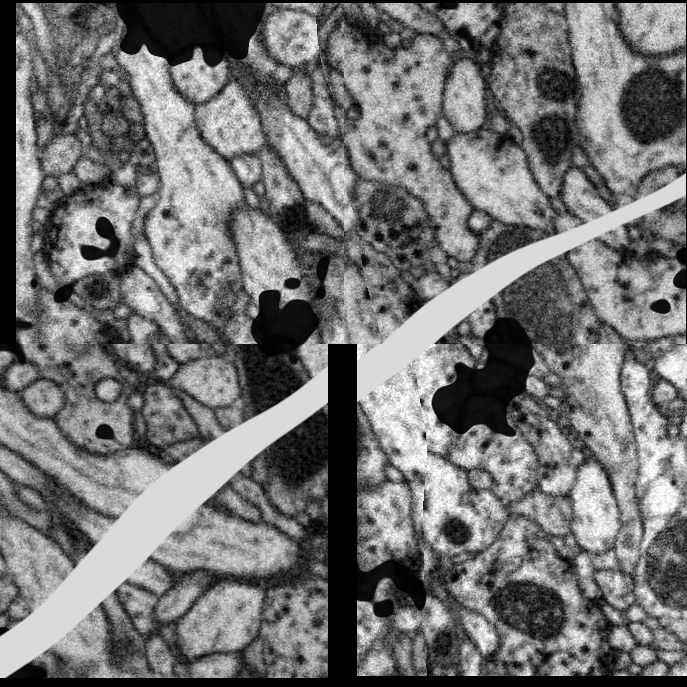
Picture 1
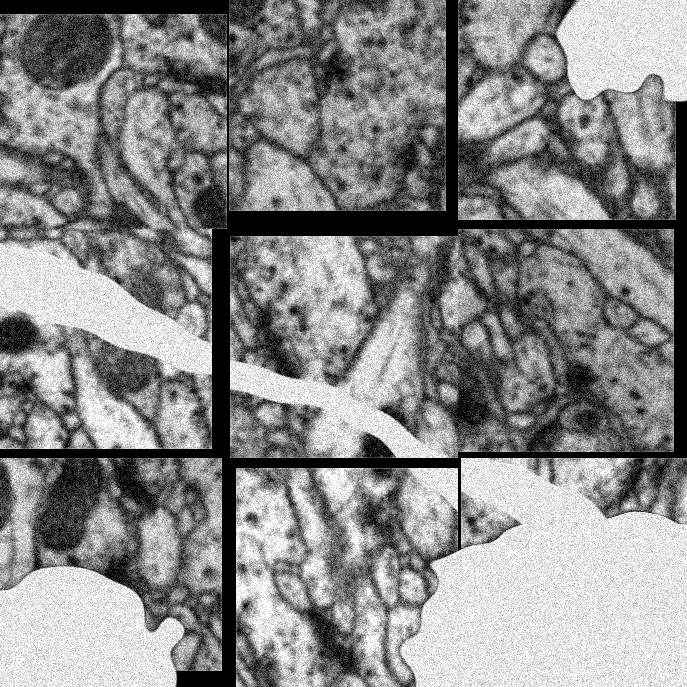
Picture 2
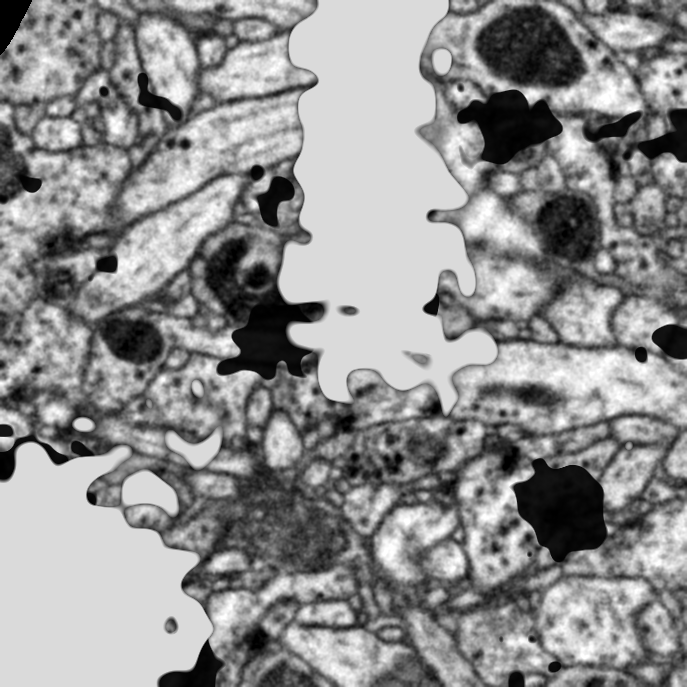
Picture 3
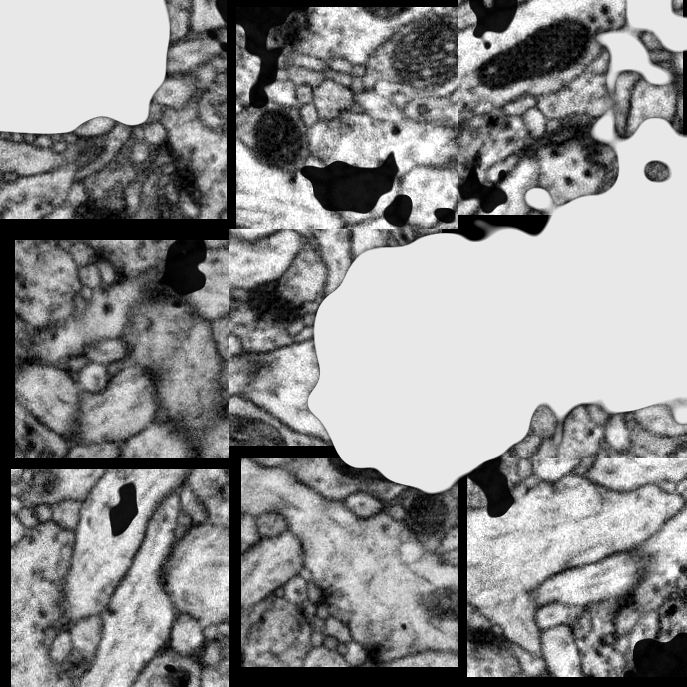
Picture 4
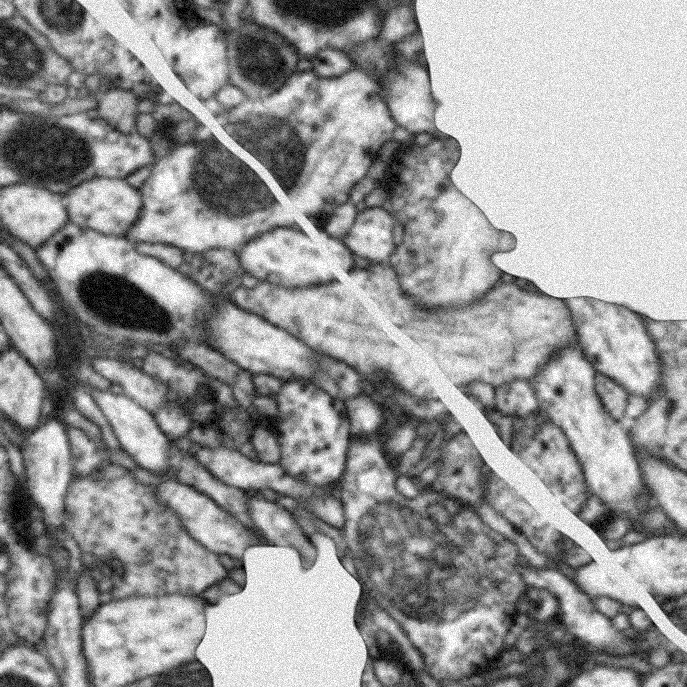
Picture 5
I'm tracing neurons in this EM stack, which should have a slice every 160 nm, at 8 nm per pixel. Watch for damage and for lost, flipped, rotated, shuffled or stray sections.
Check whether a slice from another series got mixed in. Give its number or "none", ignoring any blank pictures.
none

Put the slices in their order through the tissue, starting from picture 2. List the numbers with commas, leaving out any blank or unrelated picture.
2, 1, 3, 4, 5

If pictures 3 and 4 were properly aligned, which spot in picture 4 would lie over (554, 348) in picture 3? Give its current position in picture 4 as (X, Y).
(526, 4)

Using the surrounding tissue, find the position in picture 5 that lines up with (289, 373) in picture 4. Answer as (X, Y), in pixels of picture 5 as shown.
(141, 626)

